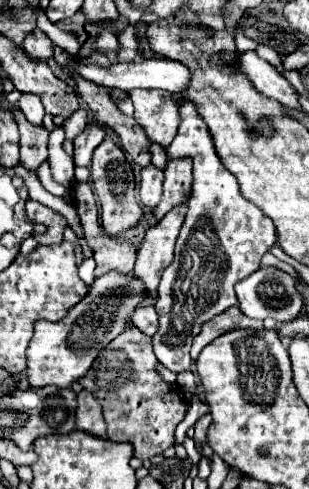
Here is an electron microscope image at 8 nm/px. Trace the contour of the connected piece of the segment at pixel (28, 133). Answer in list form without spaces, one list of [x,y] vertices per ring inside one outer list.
[[[19,118],[17,126],[21,132],[21,164],[23,168],[37,172],[37,168],[47,160],[49,132],[43,126],[33,126],[27,118]]]

